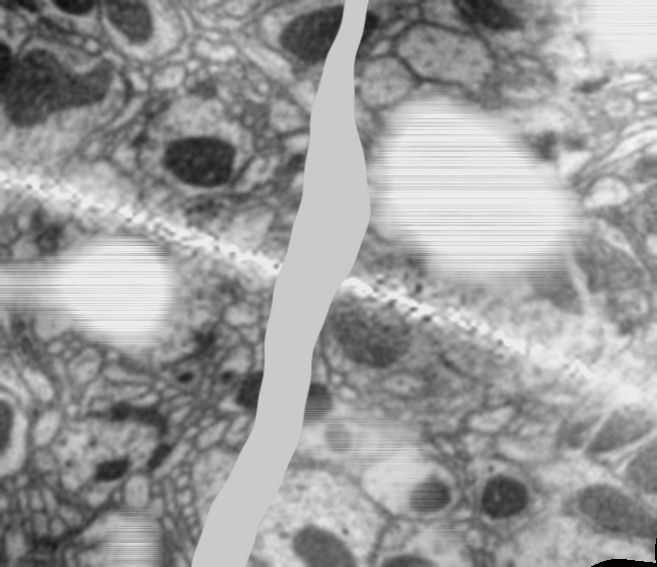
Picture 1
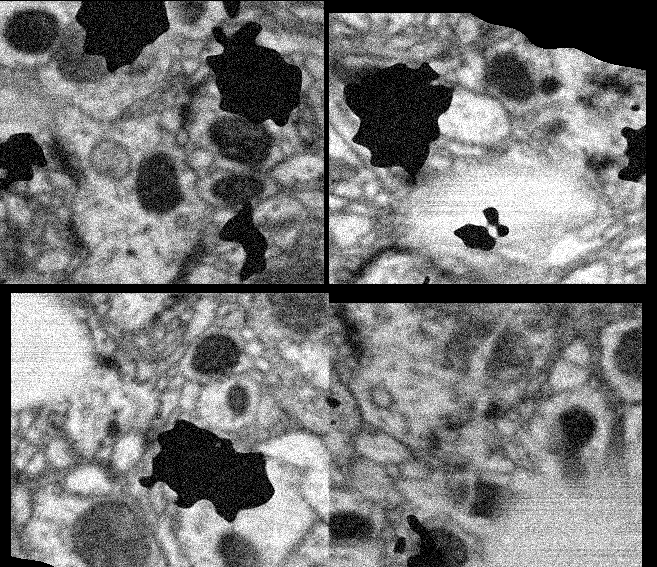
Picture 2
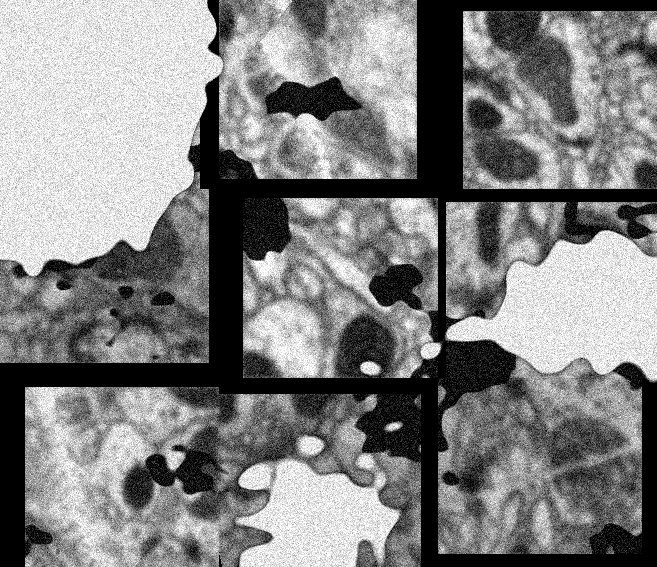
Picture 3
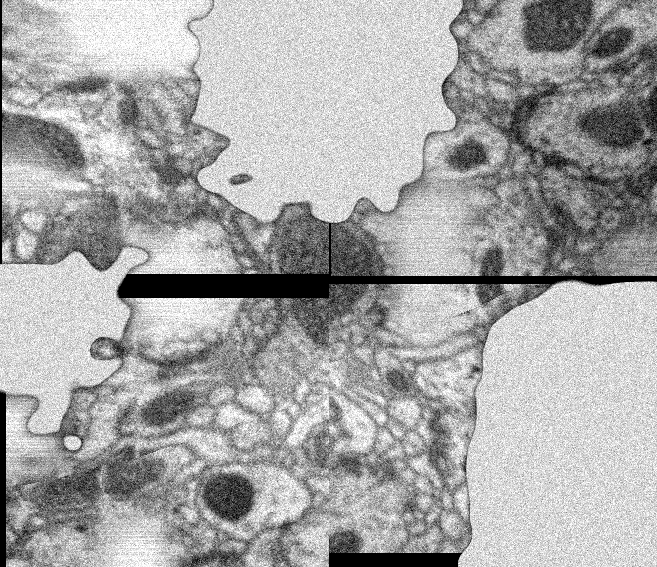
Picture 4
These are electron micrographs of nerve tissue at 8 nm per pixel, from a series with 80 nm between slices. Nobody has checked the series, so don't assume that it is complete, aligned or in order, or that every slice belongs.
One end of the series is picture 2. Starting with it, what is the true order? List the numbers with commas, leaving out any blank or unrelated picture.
2, 1, 3, 4

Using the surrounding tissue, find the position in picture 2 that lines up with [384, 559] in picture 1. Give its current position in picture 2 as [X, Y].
[303, 566]

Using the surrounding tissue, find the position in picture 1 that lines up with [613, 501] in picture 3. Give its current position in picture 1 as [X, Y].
[634, 278]

